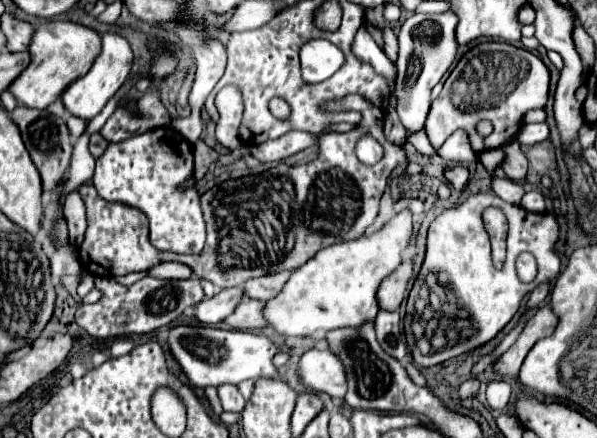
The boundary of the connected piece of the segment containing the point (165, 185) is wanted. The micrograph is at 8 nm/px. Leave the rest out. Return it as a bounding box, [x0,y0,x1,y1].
[94,129,206,255]

